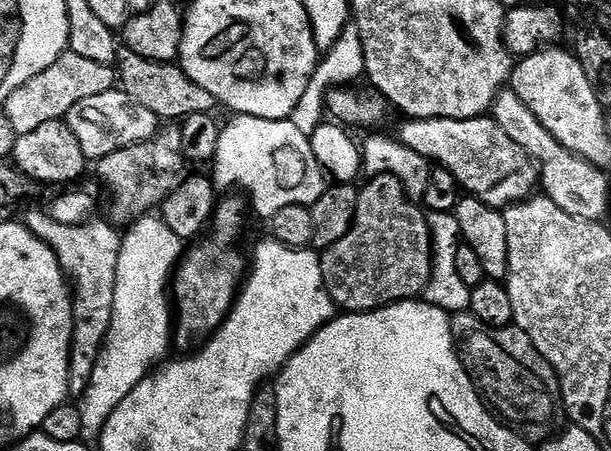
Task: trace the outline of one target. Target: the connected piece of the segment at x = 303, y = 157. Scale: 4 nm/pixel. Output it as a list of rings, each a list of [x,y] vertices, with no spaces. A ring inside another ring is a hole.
[[[234,115],[229,125],[222,127],[218,134],[218,148],[211,159],[211,179],[218,189],[241,187],[249,195],[248,203],[265,219],[272,221],[279,210],[287,210],[287,206],[303,206],[308,208],[324,194],[327,187],[325,171],[319,166],[315,154],[311,150],[311,142],[290,119],[268,120],[254,116]]]

